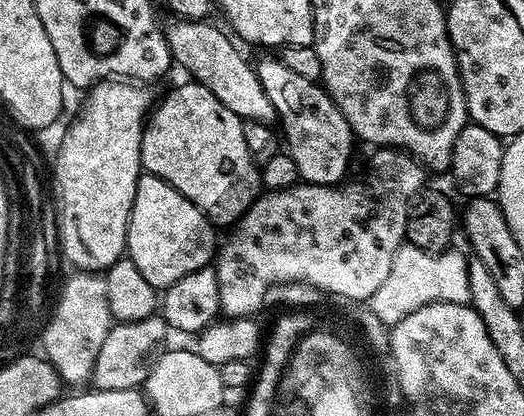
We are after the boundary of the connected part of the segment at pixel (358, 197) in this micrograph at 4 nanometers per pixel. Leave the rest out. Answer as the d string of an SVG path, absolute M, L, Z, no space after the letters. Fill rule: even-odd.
M378 147L375 152L375 155L366 163L366 172L355 183L343 182L341 185L325 187L324 185L298 181L293 186L278 190L266 189L259 194L254 204L243 213L242 218L233 224L232 230L229 232L231 235L223 243L221 240L216 251L216 258L212 263L216 279L220 281L220 305L222 306L221 314L223 316L231 319L257 316L259 314L257 311L266 303L266 294L277 283L307 283L308 286L315 287L318 291L327 291L330 297L352 298L363 301L368 301L372 297L372 293L376 293L376 289L380 289L380 285L384 285L384 281L388 278L388 269L392 269L392 257L396 257L396 249L400 249L400 245L406 237L406 222L410 216L412 200L427 186L426 175L428 176L428 171L413 155L409 155L407 151L399 148Z

